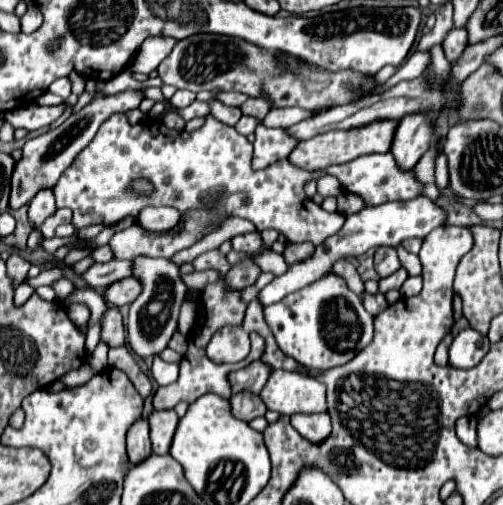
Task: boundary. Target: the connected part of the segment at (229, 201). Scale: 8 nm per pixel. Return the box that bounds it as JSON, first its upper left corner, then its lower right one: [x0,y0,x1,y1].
[56,114,392,242]

